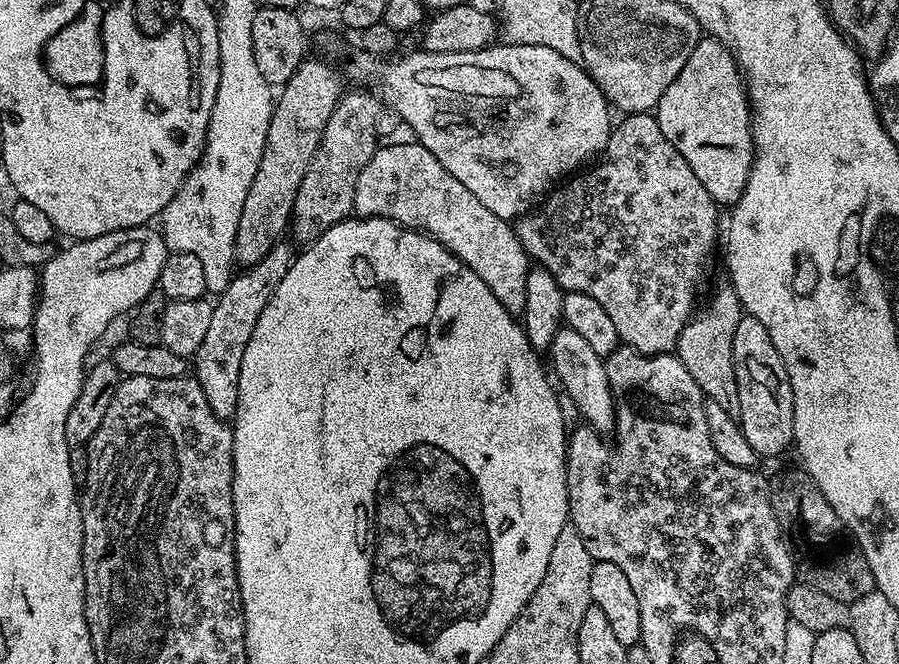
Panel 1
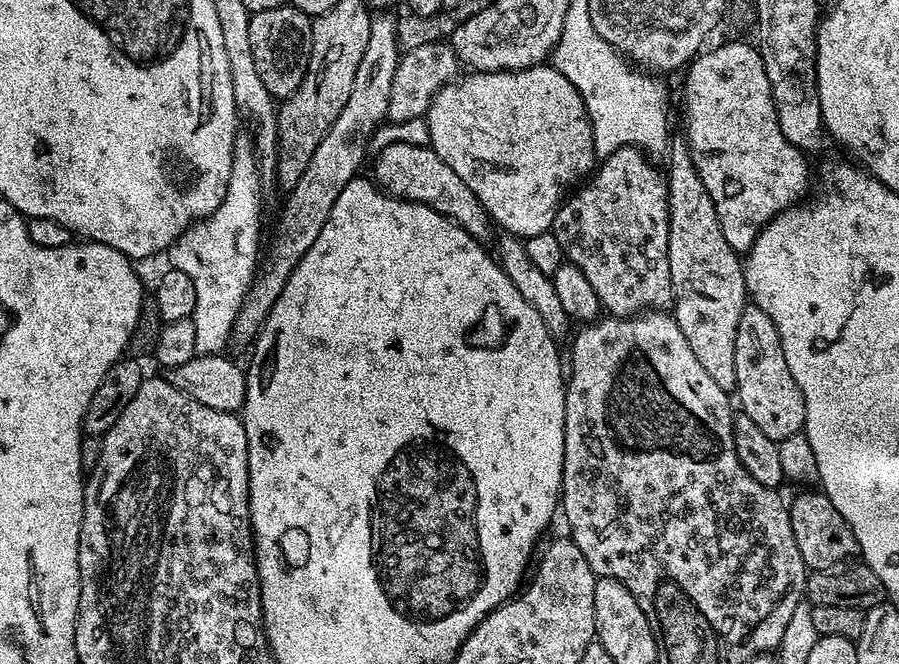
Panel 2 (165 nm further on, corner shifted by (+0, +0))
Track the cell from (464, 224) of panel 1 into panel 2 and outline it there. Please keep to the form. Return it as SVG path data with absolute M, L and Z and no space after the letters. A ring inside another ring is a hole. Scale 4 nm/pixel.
M427 143L386 145L376 156L374 180L390 196L397 196L399 200L413 200L438 210L438 214L465 228L475 240L488 242L488 239L493 239L493 221L482 202L474 198L474 190L470 190L470 186L466 186L466 182L462 182L462 178L458 178L458 174L454 174L454 170L450 170L450 166L446 166L446 162L442 162L442 158L438 158Z

